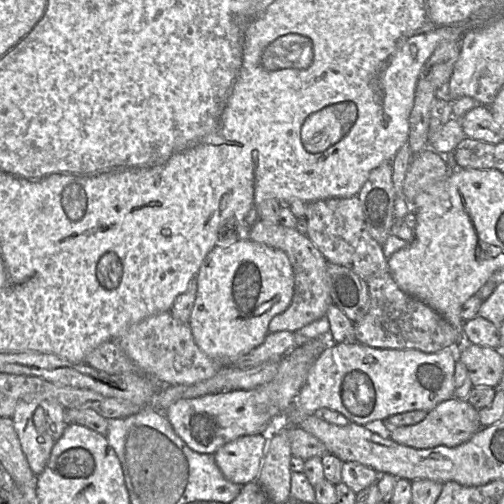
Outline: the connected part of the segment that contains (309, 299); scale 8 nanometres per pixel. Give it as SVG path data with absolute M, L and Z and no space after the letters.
M258 220L250 228L249 239L286 253L294 273L294 295L292 301L284 312L275 315L271 319L268 327L269 332L295 332L326 316L328 307L333 303L327 276L328 261L310 238L301 234L296 228L288 228L280 224L270 224L263 220Z

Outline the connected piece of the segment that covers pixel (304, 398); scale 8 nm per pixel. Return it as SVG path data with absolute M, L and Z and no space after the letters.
M358 342L335 343L329 345L312 365L293 409L296 413L318 414L319 409L327 408L341 413L350 423L362 426L369 423L382 425L390 416L404 412L430 412L439 403L453 397L456 362L457 354L454 349L425 353L416 349L378 349Z

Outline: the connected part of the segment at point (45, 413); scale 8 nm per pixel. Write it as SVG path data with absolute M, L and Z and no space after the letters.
M55 400L21 401L16 405L11 419L31 470L40 475L50 458L53 446L61 438L67 426L64 420L64 408Z

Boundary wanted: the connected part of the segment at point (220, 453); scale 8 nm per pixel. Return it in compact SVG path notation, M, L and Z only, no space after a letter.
M267 434L239 437L214 453L214 459L223 476L243 486L257 479L266 449Z

